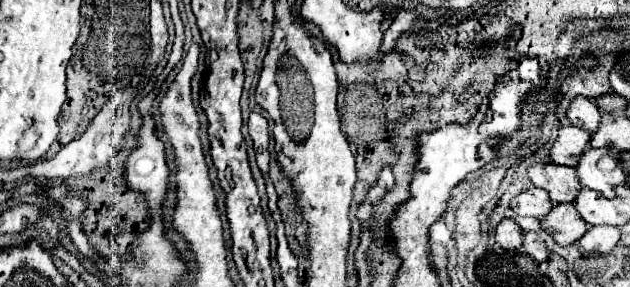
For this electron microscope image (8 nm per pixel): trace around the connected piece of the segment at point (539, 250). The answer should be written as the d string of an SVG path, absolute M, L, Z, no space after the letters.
M525 233L523 249L539 263L545 263L545 259L549 257L549 249L547 249L545 241L541 239L541 235L537 235L537 233Z

